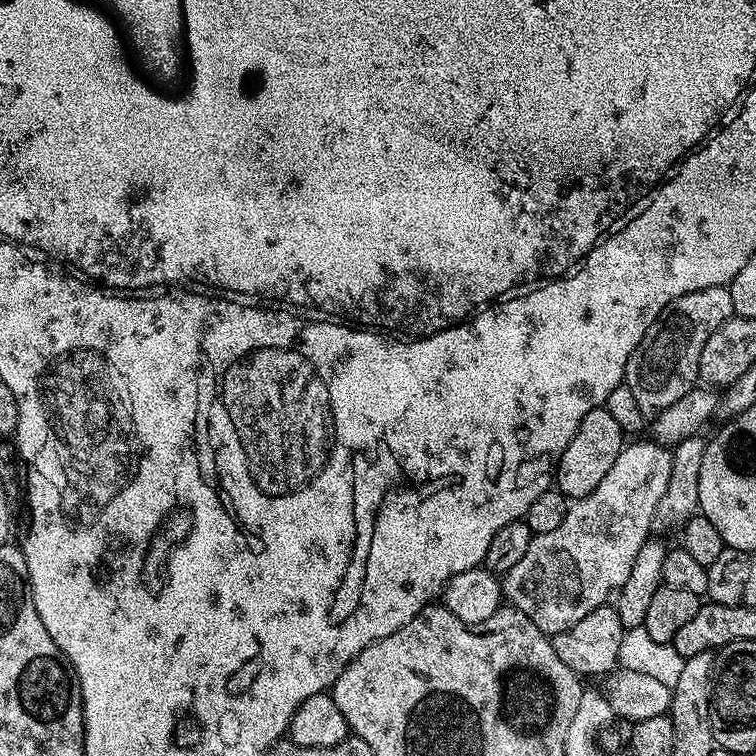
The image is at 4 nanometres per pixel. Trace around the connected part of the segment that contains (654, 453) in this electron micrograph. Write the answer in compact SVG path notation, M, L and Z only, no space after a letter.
M651 438L637 444L629 443L623 448L610 474L598 482L596 489L586 498L569 503L562 526L546 534L533 535L530 550L526 550L526 555L510 571L503 573L502 592L507 603L526 614L530 622L550 638L562 630L570 630L574 622L582 622L590 610L605 607L610 597L619 593L626 578L630 578L630 566L634 566L638 550L642 550L650 538L656 507L666 494L666 486L670 486L672 457L673 453L665 445L657 444Z

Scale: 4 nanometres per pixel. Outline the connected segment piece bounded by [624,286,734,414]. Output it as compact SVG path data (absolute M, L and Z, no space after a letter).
M727 287L694 290L666 305L650 330L646 330L642 342L638 342L634 354L630 354L624 371L624 383L645 414L655 414L666 410L666 406L674 406L682 394L697 387L702 346L706 346L706 338L710 338L710 334L731 320L733 315Z

